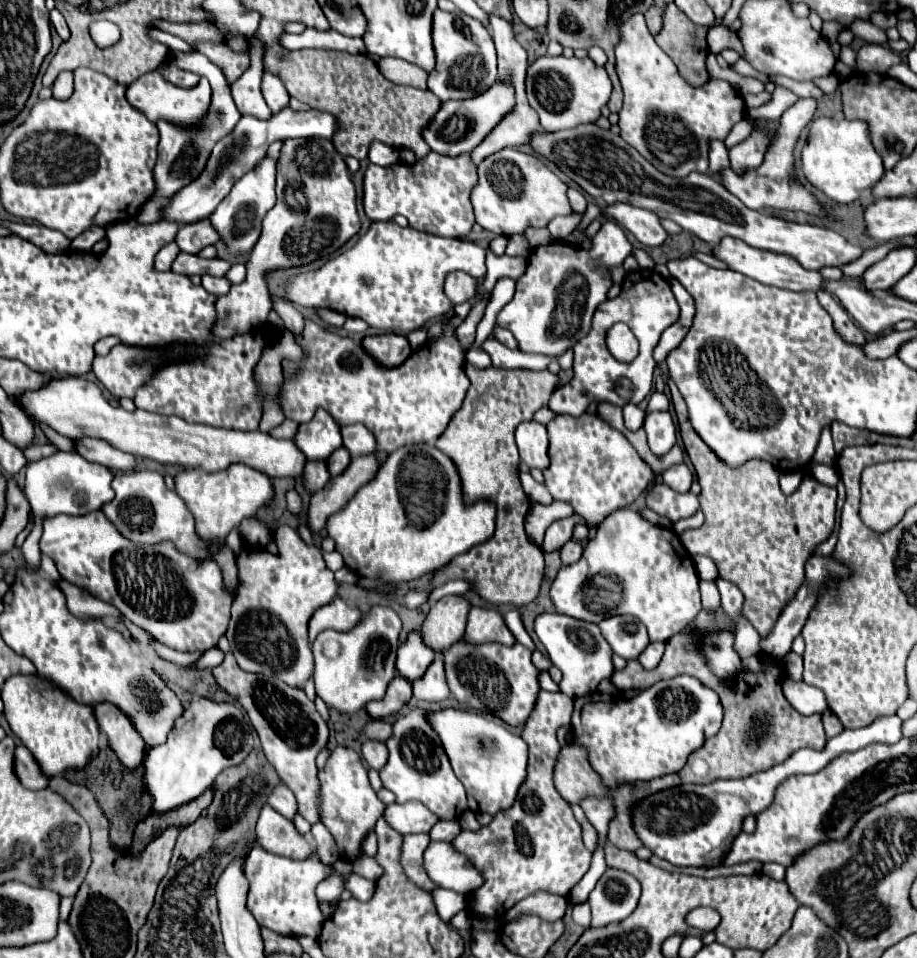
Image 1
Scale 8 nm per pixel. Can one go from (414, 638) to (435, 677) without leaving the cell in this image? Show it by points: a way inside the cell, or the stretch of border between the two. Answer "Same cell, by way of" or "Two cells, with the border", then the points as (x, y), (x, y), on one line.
Two cells, with the border (412, 684), (417, 679), (423, 678), (429, 665), (435, 660), (436, 654)

